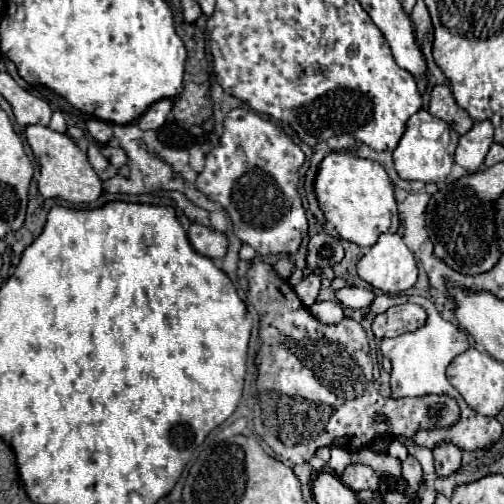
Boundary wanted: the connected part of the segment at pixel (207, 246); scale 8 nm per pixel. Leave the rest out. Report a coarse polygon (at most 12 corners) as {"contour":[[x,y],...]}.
{"contour":[[193,223],[191,245],[205,257],[223,259],[227,237],[211,227]]}

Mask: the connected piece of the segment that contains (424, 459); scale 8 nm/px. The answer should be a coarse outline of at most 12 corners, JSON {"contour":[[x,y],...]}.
{"contour":[[399,435],[407,451],[421,463],[424,481],[431,491],[436,475],[432,451]]}

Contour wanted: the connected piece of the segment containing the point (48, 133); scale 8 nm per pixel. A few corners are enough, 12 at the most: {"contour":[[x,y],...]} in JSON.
{"contour":[[29,125],[39,193],[91,203],[103,191],[69,135]]}

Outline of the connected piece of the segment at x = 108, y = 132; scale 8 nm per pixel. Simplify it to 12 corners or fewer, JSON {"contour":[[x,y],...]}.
{"contour":[[87,121],[89,135],[107,145],[113,139],[113,129],[105,121]]}

